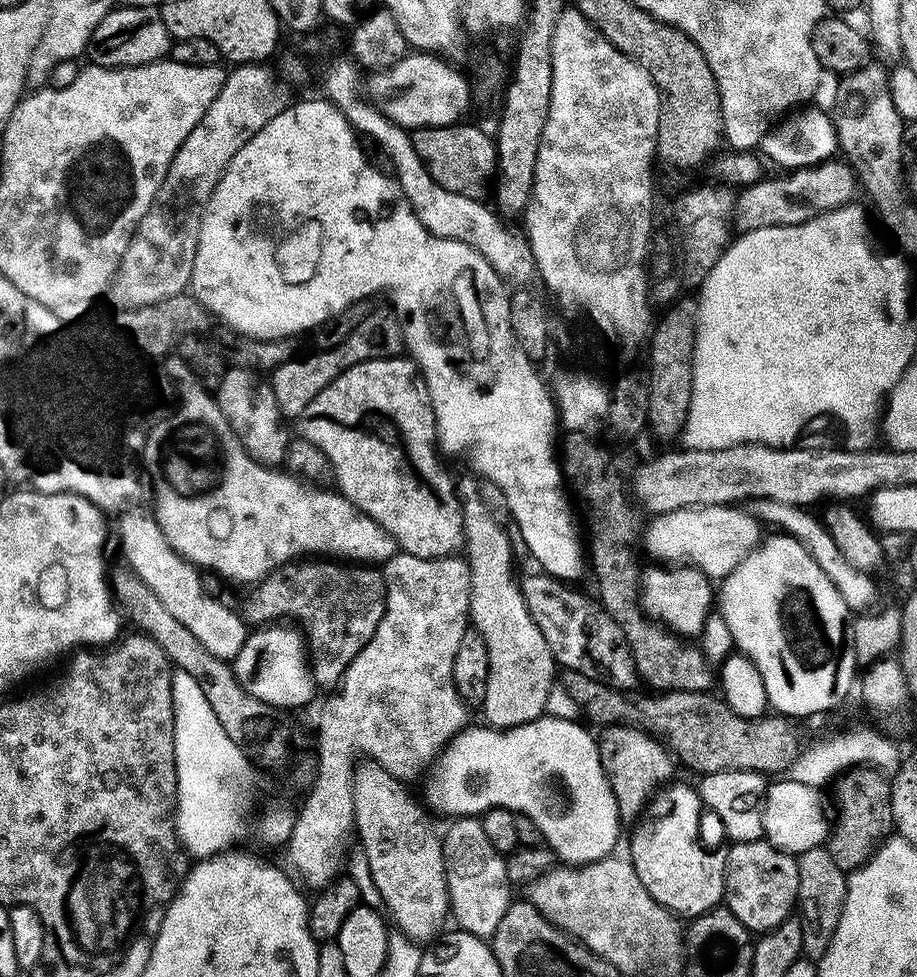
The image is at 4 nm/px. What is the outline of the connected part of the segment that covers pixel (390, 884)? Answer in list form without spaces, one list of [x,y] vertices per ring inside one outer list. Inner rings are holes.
[[[360,763],[355,765],[351,773],[354,832],[356,836],[360,835],[359,847],[366,862],[369,863],[370,878],[377,887],[381,905],[384,908],[388,907],[387,915],[390,920],[392,915],[393,922],[400,927],[399,931],[413,942],[431,941],[445,927],[444,919],[447,921],[450,916],[448,883],[444,873],[444,846],[441,837],[437,833],[436,836],[432,833],[432,828],[428,825],[429,813],[412,801],[411,794],[400,785],[403,783],[397,777],[391,776],[380,764]]]

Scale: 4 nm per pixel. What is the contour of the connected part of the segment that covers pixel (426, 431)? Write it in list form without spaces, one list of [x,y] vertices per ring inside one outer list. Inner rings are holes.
[[[367,360],[358,366],[350,366],[318,394],[306,410],[300,412],[298,423],[299,435],[324,452],[335,468],[340,495],[345,496],[359,512],[374,518],[382,530],[395,538],[399,551],[414,558],[433,560],[451,556],[463,545],[463,510],[456,495],[456,480],[440,461],[436,415],[415,360]]]

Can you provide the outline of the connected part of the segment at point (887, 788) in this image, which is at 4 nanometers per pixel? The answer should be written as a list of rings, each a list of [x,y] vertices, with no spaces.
[[[857,766],[848,769],[835,781],[836,808],[840,817],[835,817],[834,827],[828,833],[826,849],[832,859],[831,867],[841,874],[862,868],[876,852],[876,849],[889,839],[893,831],[892,786],[889,777],[876,768]]]

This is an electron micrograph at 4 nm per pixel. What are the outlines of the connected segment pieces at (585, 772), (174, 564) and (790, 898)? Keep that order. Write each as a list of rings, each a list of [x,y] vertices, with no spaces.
[[[545,715],[528,724],[503,730],[489,726],[468,726],[444,745],[427,776],[427,807],[433,813],[445,812],[448,818],[476,818],[487,808],[508,808],[523,819],[525,816],[540,831],[544,839],[541,841],[552,849],[557,861],[568,866],[593,864],[615,853],[612,851],[616,848],[616,839],[622,827],[619,808],[599,761],[597,737],[591,736],[576,720]]]
[[[132,510],[132,513],[120,524],[120,544],[124,547],[125,558],[128,559],[127,567],[135,572],[138,578],[142,578],[146,582],[146,586],[150,586],[150,590],[154,590],[158,602],[162,602],[162,606],[166,606],[166,610],[170,610],[170,614],[174,614],[174,618],[178,618],[178,622],[182,622],[182,626],[186,626],[186,630],[190,630],[190,634],[194,634],[194,638],[198,638],[198,642],[202,642],[202,646],[206,646],[206,650],[210,650],[210,654],[214,654],[220,660],[231,661],[238,654],[238,650],[242,650],[244,639],[249,634],[241,613],[239,611],[231,612],[222,601],[215,600],[204,589],[197,565],[189,564],[184,557],[179,556],[172,549],[166,534],[162,534],[155,515],[143,516],[142,513],[136,511],[140,510]]]
[[[767,839],[741,840],[726,852],[723,903],[753,934],[774,930],[789,919],[802,896],[800,865],[791,852],[784,852]]]

